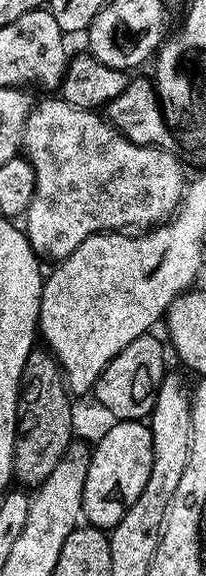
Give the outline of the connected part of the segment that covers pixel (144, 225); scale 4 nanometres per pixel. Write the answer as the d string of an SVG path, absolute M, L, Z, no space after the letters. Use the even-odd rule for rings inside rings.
M61 98L35 103L24 137L24 155L36 170L36 190L24 217L24 231L34 253L43 261L57 262L76 251L84 238L98 232L149 230L165 224L178 211L188 183L181 162L172 153L128 142L124 134L114 131L109 120L89 108L77 108Z

